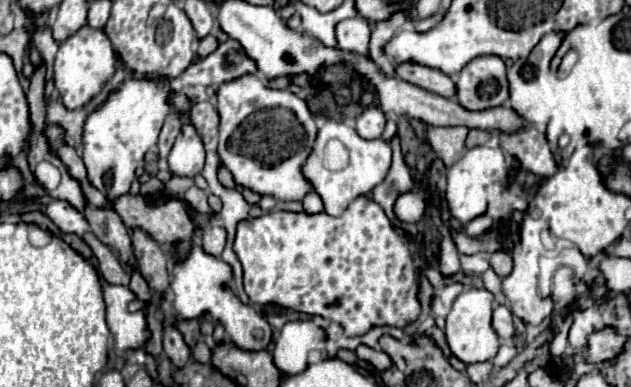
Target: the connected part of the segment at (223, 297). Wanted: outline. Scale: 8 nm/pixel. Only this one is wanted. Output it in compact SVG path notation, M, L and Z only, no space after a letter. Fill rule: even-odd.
M194 245L192 251L184 261L176 261L174 265L174 279L170 283L170 289L176 295L174 307L178 317L182 319L198 319L202 313L208 313L212 321L220 321L236 347L244 351L260 351L266 349L270 343L270 325L264 317L260 317L250 305L244 305L230 287L232 281L232 269L222 261L208 253L204 253L202 247ZM256 331L262 331L264 337L256 339Z

